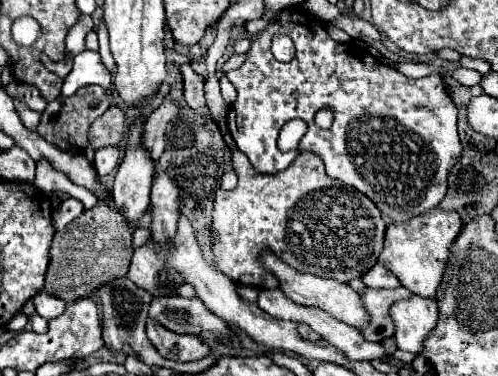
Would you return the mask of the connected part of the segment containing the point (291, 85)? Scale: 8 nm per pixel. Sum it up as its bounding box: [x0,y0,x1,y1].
[229,19,463,223]

